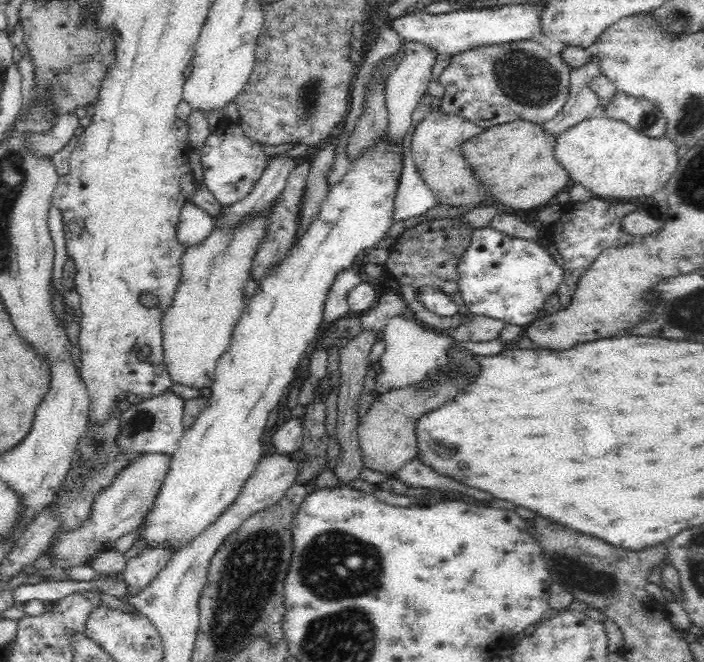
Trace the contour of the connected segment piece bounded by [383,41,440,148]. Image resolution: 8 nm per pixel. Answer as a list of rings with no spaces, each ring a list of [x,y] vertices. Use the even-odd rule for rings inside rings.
[[[407,42],[405,44],[404,61],[397,67],[395,72],[392,72],[386,79],[383,95],[385,96],[385,104],[388,114],[387,136],[388,144],[395,144],[396,148],[402,148],[412,124],[413,113],[418,107],[420,100],[425,93],[428,93],[428,86],[431,83],[432,70],[436,66],[440,56],[437,52],[433,52],[423,42]]]

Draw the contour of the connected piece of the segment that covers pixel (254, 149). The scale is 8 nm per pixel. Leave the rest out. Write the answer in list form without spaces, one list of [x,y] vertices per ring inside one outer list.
[[[238,122],[221,128],[217,125],[199,148],[202,165],[202,182],[223,206],[228,207],[244,200],[262,177],[268,158],[262,143],[246,137]]]

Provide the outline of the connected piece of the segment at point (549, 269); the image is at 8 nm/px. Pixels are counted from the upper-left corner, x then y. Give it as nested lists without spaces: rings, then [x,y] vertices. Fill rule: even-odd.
[[[488,224],[475,229],[458,264],[459,292],[474,316],[502,320],[514,326],[530,326],[539,318],[548,295],[557,291],[563,272],[563,267],[558,268],[538,243],[508,236]]]

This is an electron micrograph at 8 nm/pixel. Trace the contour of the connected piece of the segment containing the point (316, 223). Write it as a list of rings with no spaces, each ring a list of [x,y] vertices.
[[[374,144],[372,148],[364,150],[364,153],[351,163],[351,170],[346,174],[344,180],[336,186],[331,186],[328,190],[328,196],[325,197],[324,202],[321,204],[320,212],[317,213],[316,218],[312,220],[312,224],[308,226],[308,232],[293,243],[292,248],[285,254],[284,260],[276,266],[276,268],[270,270],[268,276],[264,276],[262,281],[262,288],[258,290],[258,294],[254,296],[254,300],[246,302],[243,316],[240,321],[237,322],[233,329],[232,344],[230,348],[220,356],[214,372],[214,380],[211,382],[210,392],[211,395],[208,397],[208,406],[198,413],[197,419],[189,426],[188,429],[182,433],[182,438],[176,445],[176,450],[171,454],[171,462],[164,477],[164,482],[160,487],[159,493],[157,494],[156,500],[153,505],[147,511],[145,518],[141,522],[140,534],[138,534],[137,542],[144,543],[144,550],[146,549],[170,549],[172,553],[178,553],[183,550],[186,546],[189,546],[194,539],[198,538],[202,532],[205,532],[214,521],[216,521],[229,506],[235,503],[236,497],[240,494],[240,490],[243,489],[246,480],[250,478],[252,472],[258,463],[261,461],[263,456],[263,445],[260,442],[262,438],[262,432],[264,432],[264,426],[268,422],[268,416],[272,410],[278,408],[282,396],[286,394],[290,382],[294,380],[296,376],[296,370],[298,370],[298,360],[300,356],[306,352],[307,348],[310,348],[312,342],[319,334],[319,327],[323,320],[323,308],[325,307],[325,300],[327,299],[330,285],[333,283],[335,274],[343,268],[348,268],[354,261],[354,258],[358,256],[361,251],[370,250],[377,240],[383,238],[390,226],[392,225],[392,213],[393,204],[398,188],[398,176],[400,176],[401,164],[400,158],[392,158],[389,150],[386,150],[386,146],[382,144]]]

